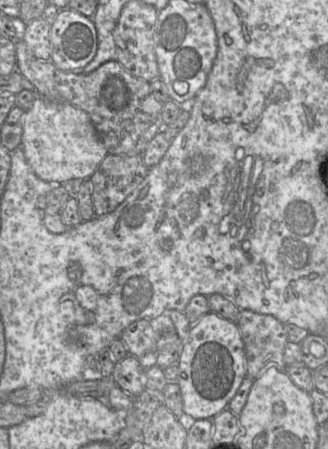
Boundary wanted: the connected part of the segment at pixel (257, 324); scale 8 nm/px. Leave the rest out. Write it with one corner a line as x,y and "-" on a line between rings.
241,310
237,326
244,342
246,374
248,377
255,380
269,367
285,370
286,364
283,355
288,337
283,323
271,315

